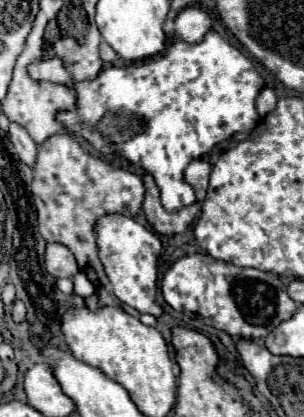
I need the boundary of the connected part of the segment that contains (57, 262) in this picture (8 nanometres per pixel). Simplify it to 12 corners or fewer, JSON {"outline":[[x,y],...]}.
{"outline":[[62,243],[46,245],[46,271],[54,277],[78,273],[74,255]]}

